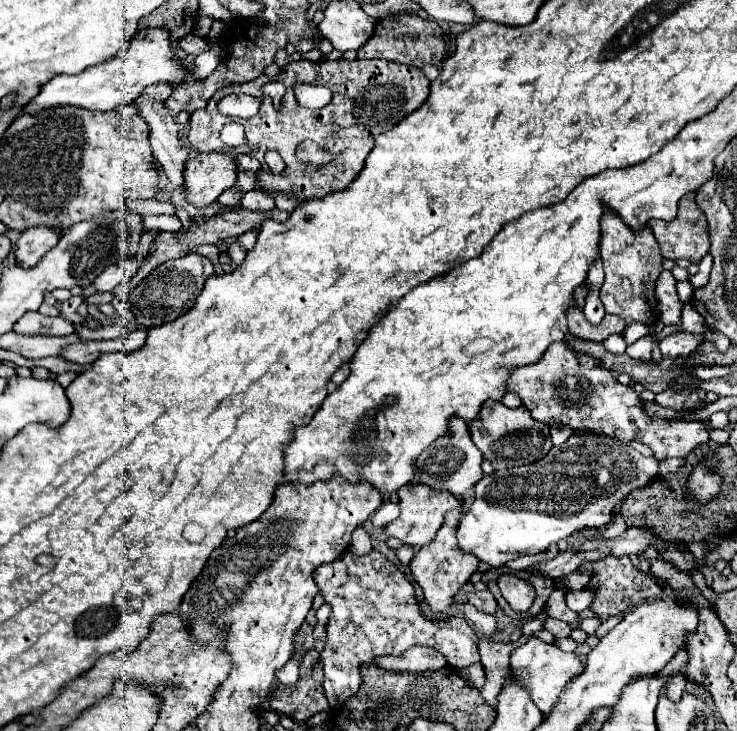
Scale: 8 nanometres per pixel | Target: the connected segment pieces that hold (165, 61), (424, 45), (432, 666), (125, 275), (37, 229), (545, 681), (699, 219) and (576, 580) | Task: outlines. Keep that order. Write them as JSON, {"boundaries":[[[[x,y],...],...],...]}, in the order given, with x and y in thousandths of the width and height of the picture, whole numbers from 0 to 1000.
{"boundaries":[[[[197,38],[189,41],[186,52],[178,55],[175,66],[170,66],[170,71],[161,71],[151,85],[132,88],[118,98],[102,104],[83,101],[66,109],[56,120],[56,126],[31,148],[28,156],[45,156],[58,148],[69,148],[75,142],[99,142],[126,153],[129,150],[145,153],[145,150],[156,150],[170,140],[186,137],[191,126],[205,115],[224,112],[232,120],[240,120],[243,115],[251,112],[251,107],[254,107],[251,93],[237,82],[237,71],[232,63],[232,44],[227,38]]],[[[539,19],[522,27],[514,27],[501,57],[493,60],[484,71],[484,79],[520,79],[520,82],[531,82],[552,90],[566,90],[566,93],[577,88],[598,90],[604,77],[607,77],[604,55],[601,55],[601,41],[596,30],[574,27],[566,19]]],[[[560,884],[541,897],[517,897],[506,903],[512,911],[522,914],[525,919],[577,919],[577,917],[598,917],[607,911],[607,903],[588,886]]],[[[175,356],[170,361],[153,361],[148,367],[142,367],[132,383],[126,383],[126,389],[121,389],[115,397],[113,397],[113,405],[123,405],[123,402],[132,402],[132,399],[153,399],[164,386],[175,383],[180,378],[180,372],[186,372],[191,358],[186,356]]],[[[42,309],[28,317],[20,339],[20,358],[31,367],[45,367],[61,345],[66,345],[83,328],[83,317],[69,309]]],[[[718,873],[715,881],[696,889],[693,917],[718,941],[718,949],[729,963],[729,969],[737,977],[745,977],[756,966],[758,949],[767,944],[767,936],[775,933],[780,925],[786,925],[794,917],[794,908],[777,892],[764,892],[753,881],[739,881],[731,873]]],[[[940,263],[924,271],[919,301],[883,301],[881,309],[894,331],[900,353],[929,353],[948,361],[951,353],[962,345],[959,301],[951,285],[943,279]]],[[[796,780],[777,782],[769,788],[769,802],[772,802],[772,807],[788,807],[788,804],[794,804],[794,799],[799,799],[799,793],[802,793],[802,785]]]]}

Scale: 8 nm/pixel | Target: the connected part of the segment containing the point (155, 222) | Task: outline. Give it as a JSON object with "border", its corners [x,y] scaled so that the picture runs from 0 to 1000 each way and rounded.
{"border":[[[221,293],[221,295],[199,295],[197,298],[197,312],[199,315],[208,315],[208,312],[216,312],[216,317],[218,315],[224,315],[224,317],[240,317],[243,312],[246,312],[246,304],[243,304],[243,298],[240,295],[235,295],[235,293]]]}

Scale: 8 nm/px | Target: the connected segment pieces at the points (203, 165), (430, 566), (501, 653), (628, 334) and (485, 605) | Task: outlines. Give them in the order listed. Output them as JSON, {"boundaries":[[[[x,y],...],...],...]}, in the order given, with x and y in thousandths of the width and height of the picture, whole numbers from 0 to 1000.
{"boundaries":[[[[300,208],[267,211],[251,227],[251,265],[265,285],[281,285],[319,249],[322,249],[322,213],[316,211],[300,211]]],[[[626,695],[623,698],[612,698],[604,703],[604,714],[601,720],[593,725],[593,733],[590,739],[571,750],[563,763],[558,766],[558,785],[560,791],[569,796],[569,802],[574,804],[577,810],[577,821],[579,826],[585,829],[585,834],[590,840],[601,840],[607,837],[607,832],[615,826],[615,815],[628,804],[628,799],[639,791],[639,785],[647,780],[650,774],[650,766],[647,761],[642,758],[631,758],[626,755],[623,750],[623,741],[620,741],[620,733],[617,733],[617,725],[620,725],[620,717],[626,711]]],[[[653,873],[650,876],[650,895],[653,908],[658,914],[658,936],[650,941],[653,952],[664,966],[674,963],[674,947],[680,947],[688,927],[693,927],[691,919],[691,895],[701,881],[680,881],[669,873]]],[[[859,440],[845,454],[845,461],[851,472],[859,471],[868,461],[882,458],[881,446],[870,440]]],[[[655,807],[655,810],[636,810],[634,821],[650,834],[650,837],[658,837],[658,840],[672,840],[674,834],[674,824],[669,818],[669,813],[664,807]]]]}

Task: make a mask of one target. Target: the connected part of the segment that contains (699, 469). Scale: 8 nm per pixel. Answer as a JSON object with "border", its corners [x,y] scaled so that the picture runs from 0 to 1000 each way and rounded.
{"border":[[[954,632],[943,637],[940,648],[935,651],[935,679],[946,681],[948,687],[962,684],[962,679],[973,679],[978,662],[978,651],[967,648]]]}

